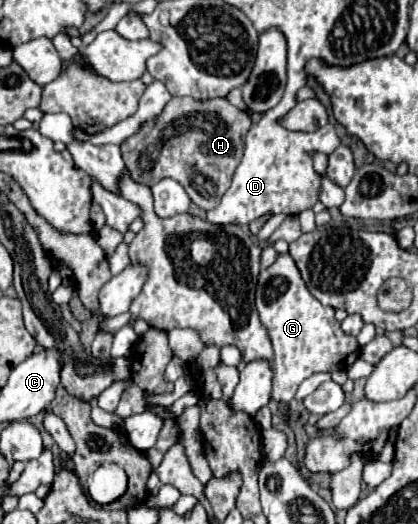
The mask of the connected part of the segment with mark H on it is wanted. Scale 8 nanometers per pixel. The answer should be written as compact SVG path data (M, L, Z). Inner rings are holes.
M171 98L155 122L149 120L141 124L139 132L121 144L121 154L135 182L153 186L163 178L173 178L199 208L211 210L231 186L245 150L245 136L243 110L229 104L227 98Z

